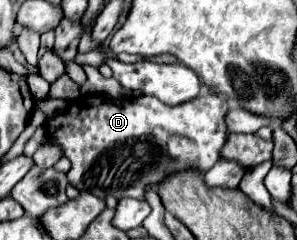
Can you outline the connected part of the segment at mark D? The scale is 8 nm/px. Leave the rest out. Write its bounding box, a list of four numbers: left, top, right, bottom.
[49,94,227,200]

